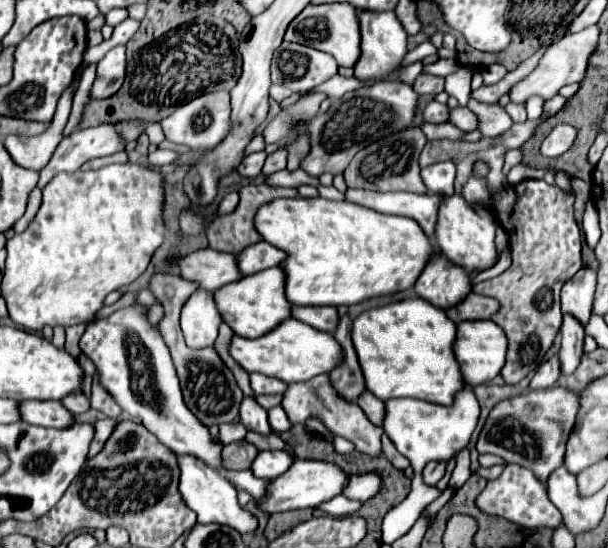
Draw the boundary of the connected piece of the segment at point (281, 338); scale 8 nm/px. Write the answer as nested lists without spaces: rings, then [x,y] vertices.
[[[296,318],[284,320],[274,332],[268,332],[268,336],[260,336],[256,340],[234,336],[230,352],[246,372],[260,372],[266,376],[274,376],[284,380],[286,384],[304,382],[318,374],[330,374],[344,360],[344,350],[340,342],[336,342],[334,334],[320,332]]]

